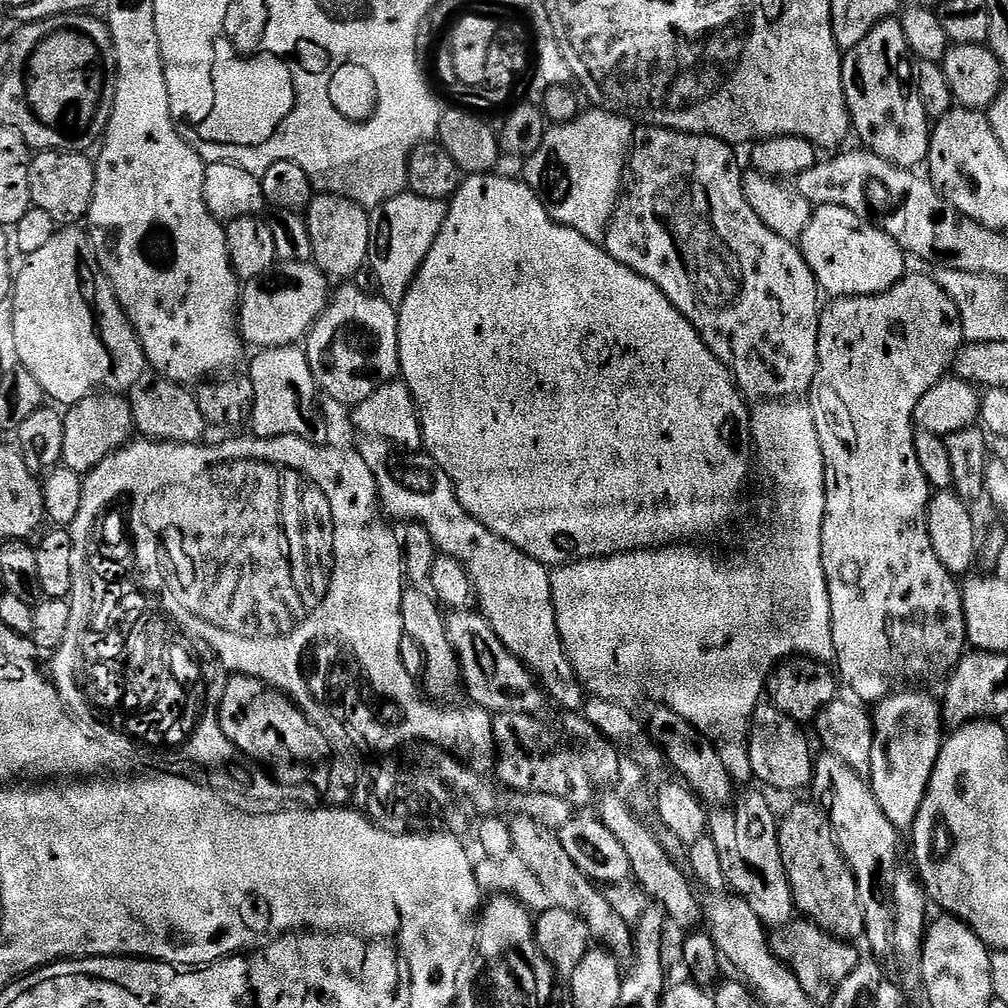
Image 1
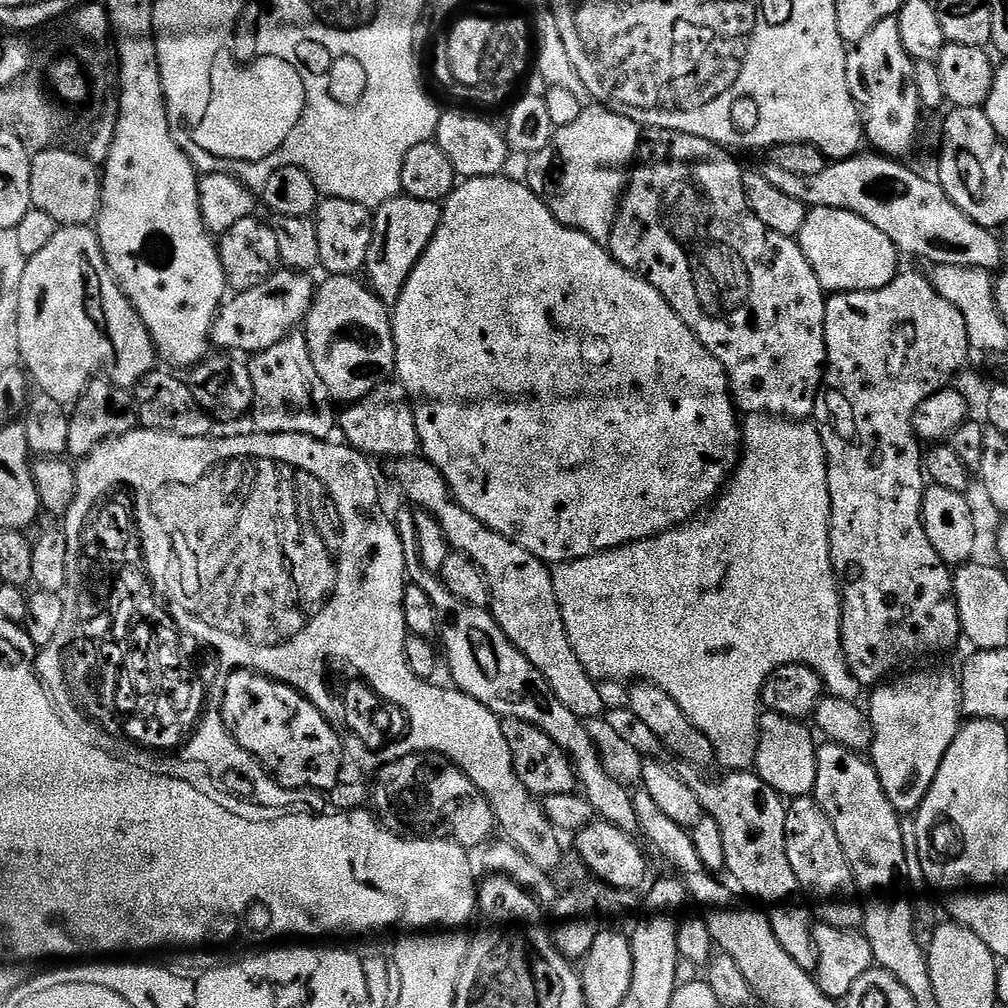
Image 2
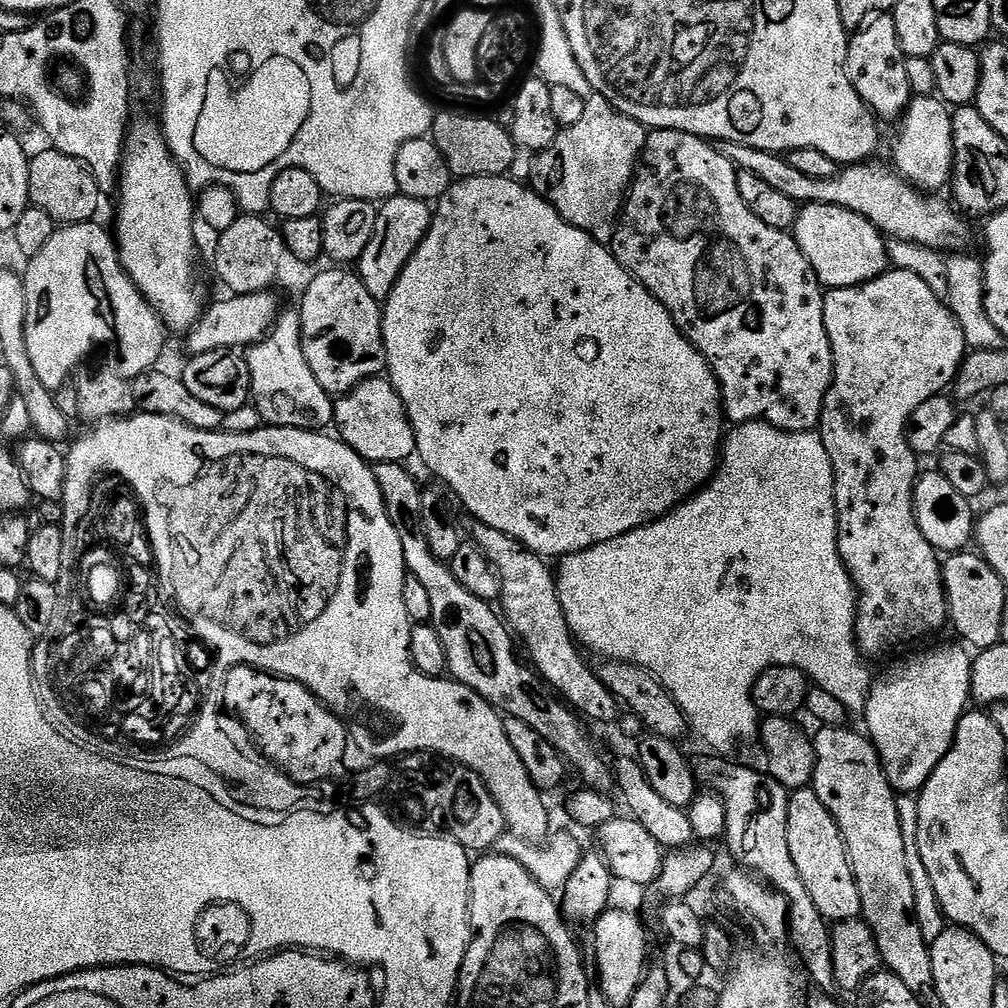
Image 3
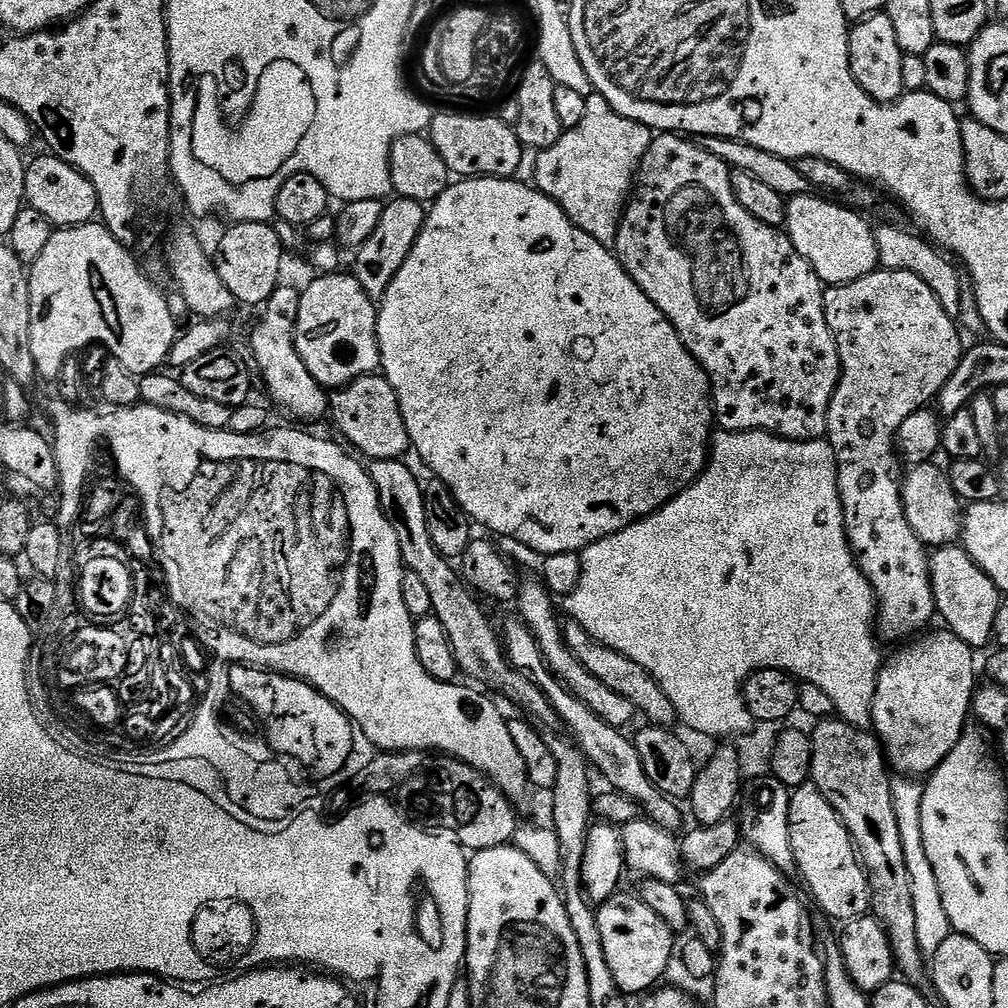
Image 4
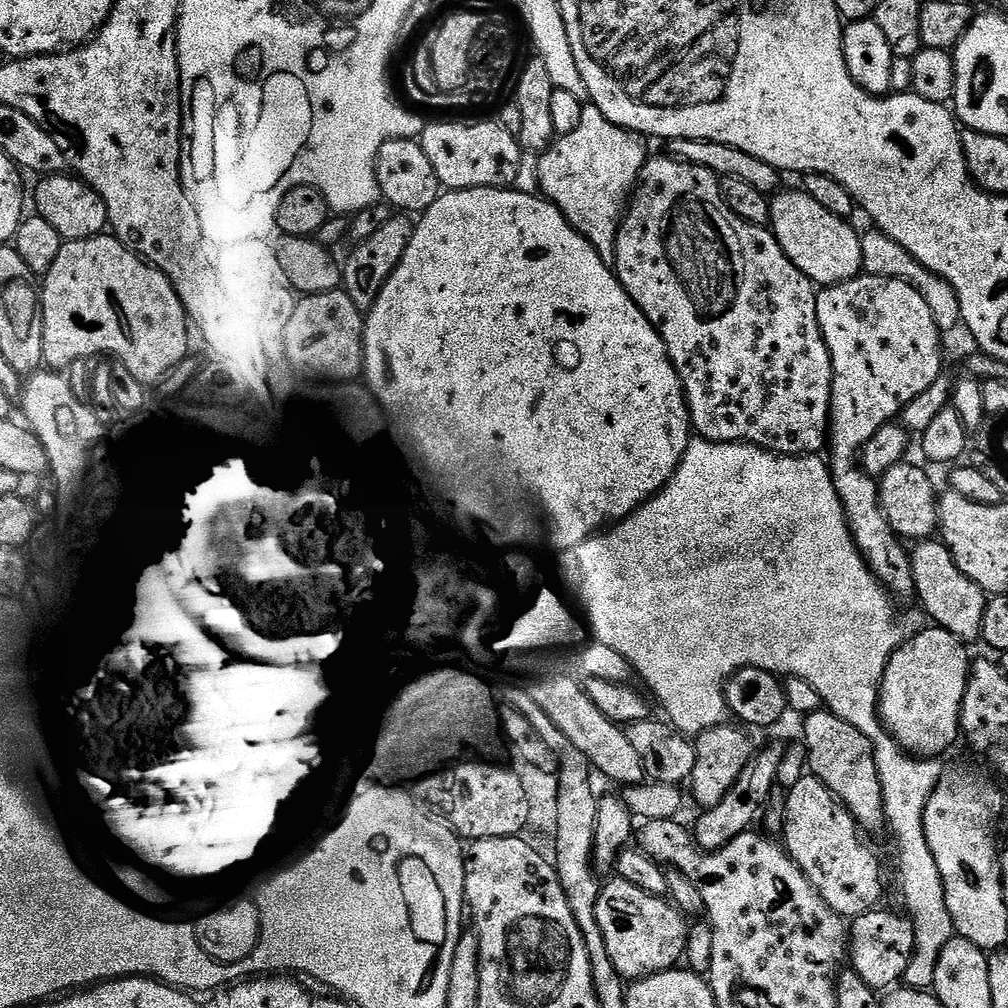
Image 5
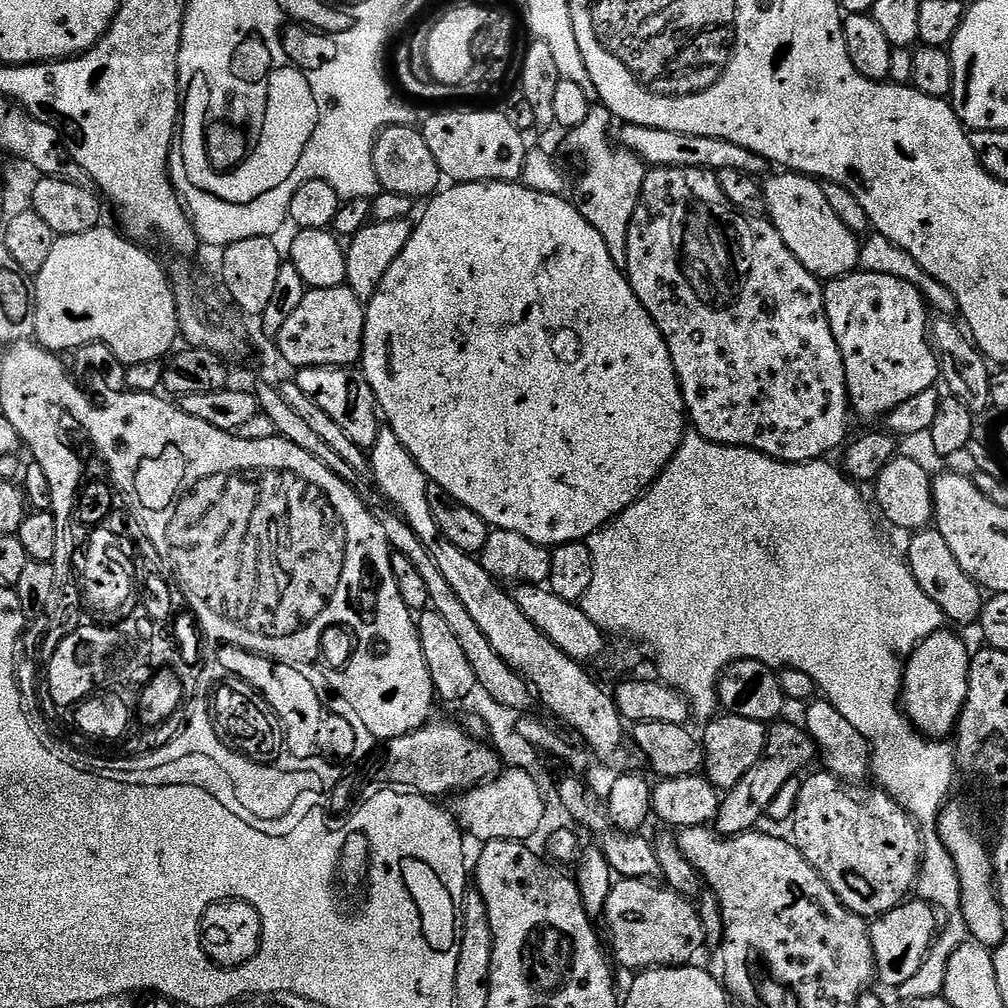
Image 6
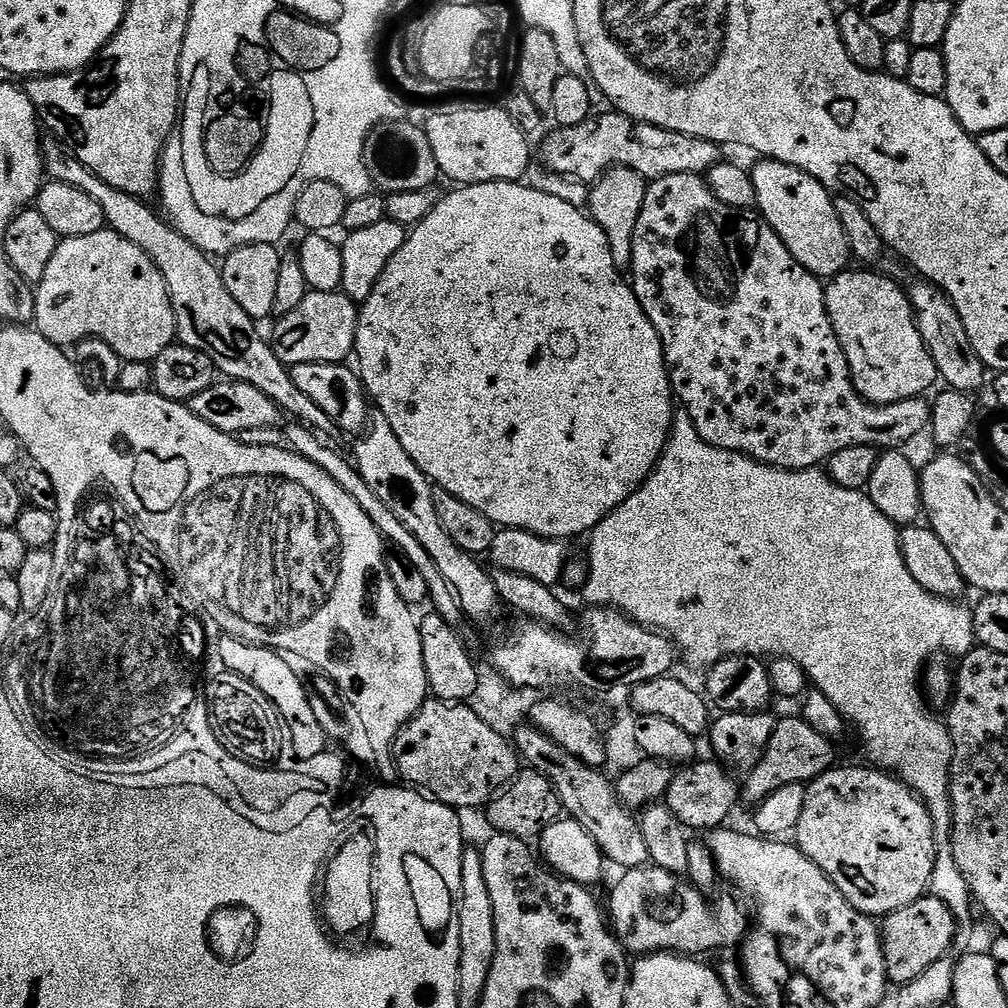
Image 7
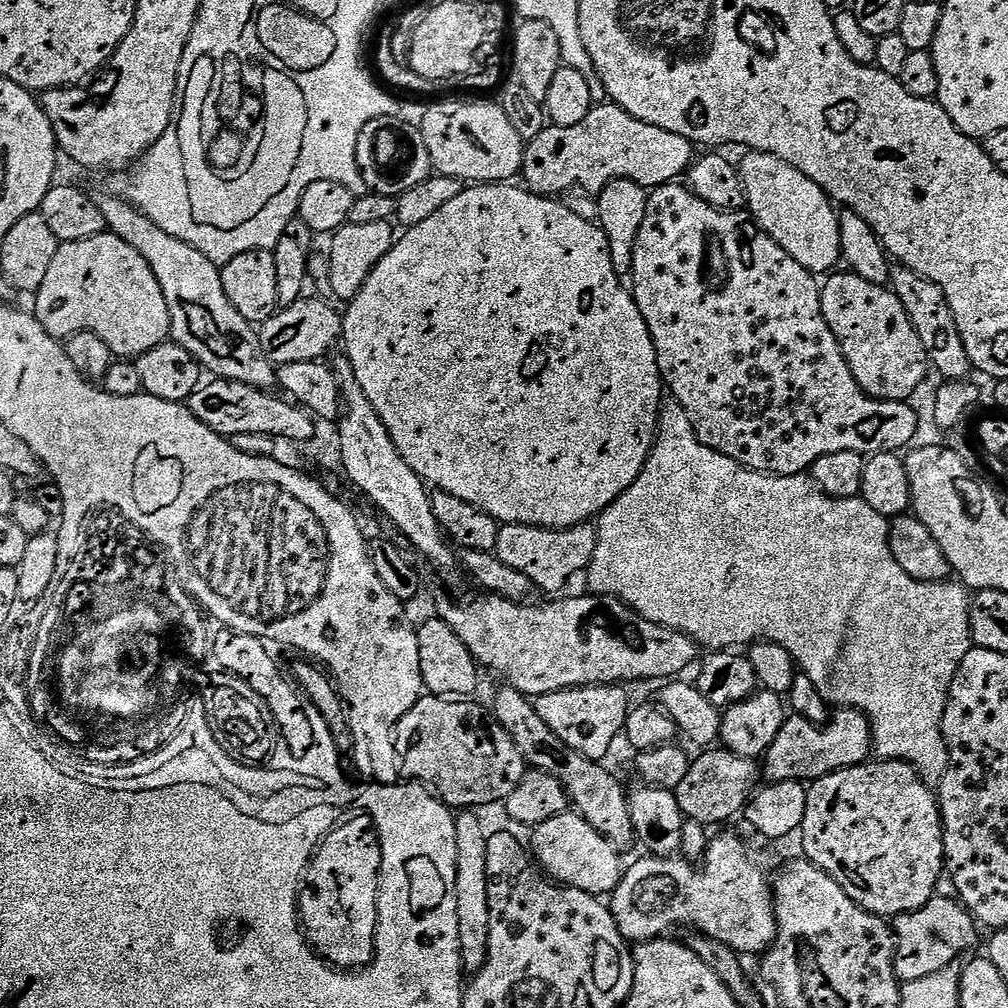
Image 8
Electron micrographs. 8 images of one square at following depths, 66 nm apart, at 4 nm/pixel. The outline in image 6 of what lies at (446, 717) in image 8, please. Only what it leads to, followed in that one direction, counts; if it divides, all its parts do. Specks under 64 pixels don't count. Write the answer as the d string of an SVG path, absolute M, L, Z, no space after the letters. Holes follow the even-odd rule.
M431 721L411 732L410 735L402 735L387 743L386 748L386 778L385 781L396 788L414 791L429 798L440 798L444 794L458 794L468 791L479 784L498 776L502 770L502 763L498 754L487 743L480 744L463 727L456 727L448 722Z

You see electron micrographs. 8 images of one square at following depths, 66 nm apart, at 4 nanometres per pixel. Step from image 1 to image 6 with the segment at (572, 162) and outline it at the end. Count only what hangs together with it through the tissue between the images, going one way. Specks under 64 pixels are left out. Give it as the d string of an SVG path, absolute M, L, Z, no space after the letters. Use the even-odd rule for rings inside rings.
M593 106L590 114L586 114L586 122L567 133L568 148L576 156L584 159L584 173L580 181L574 184L574 200L580 209L582 218L602 234L606 242L606 250L610 250L610 258L620 269L628 267L626 250L628 249L628 231L630 218L634 218L634 210L640 204L642 182L646 165L644 161L621 146L608 131L614 125L614 117L607 108ZM613 140L613 141L612 141ZM576 192L576 196L575 196Z

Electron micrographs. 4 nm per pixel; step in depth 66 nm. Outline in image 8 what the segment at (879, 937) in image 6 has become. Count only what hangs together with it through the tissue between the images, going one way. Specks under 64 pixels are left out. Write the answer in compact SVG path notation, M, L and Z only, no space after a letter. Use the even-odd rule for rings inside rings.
M937 894L925 908L895 917L896 975L901 981L924 978L957 963L960 951L975 942L977 921L959 899L949 896Z

